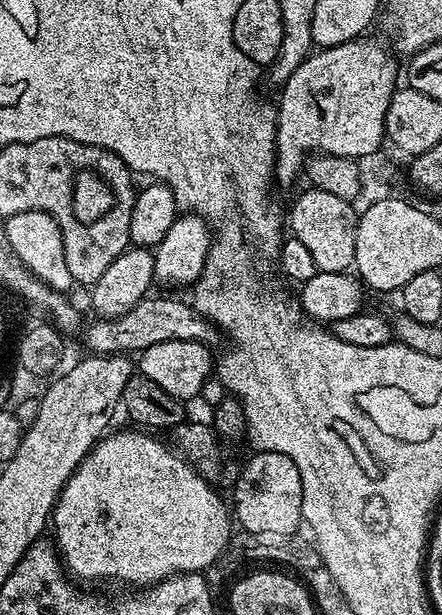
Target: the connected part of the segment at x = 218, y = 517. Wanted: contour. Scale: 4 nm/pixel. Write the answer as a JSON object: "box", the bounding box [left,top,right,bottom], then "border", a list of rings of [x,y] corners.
{"box":[53,430,233,586],"border":[[[147,430],[131,431],[135,432],[112,431],[110,434],[104,435],[103,439],[91,449],[91,453],[79,464],[79,469],[67,480],[67,485],[62,488],[58,500],[55,502],[53,509],[53,528],[55,524],[53,543],[65,565],[66,571],[70,573],[76,581],[120,580],[123,584],[150,586],[158,584],[161,580],[168,580],[171,576],[178,576],[181,572],[202,573],[204,570],[212,567],[217,559],[219,559],[219,556],[225,551],[227,542],[233,533],[233,520],[229,515],[228,505],[227,508],[223,505],[222,498],[215,493],[218,491],[212,487],[207,479],[199,472],[195,471],[195,467],[192,464],[188,464],[178,452],[172,450],[168,445],[167,449],[166,446],[155,437],[158,435],[152,434]]]}

